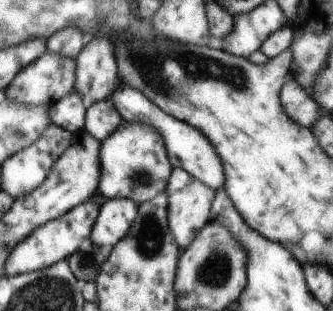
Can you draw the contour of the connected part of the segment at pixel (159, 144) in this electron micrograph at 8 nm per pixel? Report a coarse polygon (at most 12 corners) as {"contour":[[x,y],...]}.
{"contour":[[123,119],[102,141],[98,192],[142,204],[173,169],[151,124]]}

